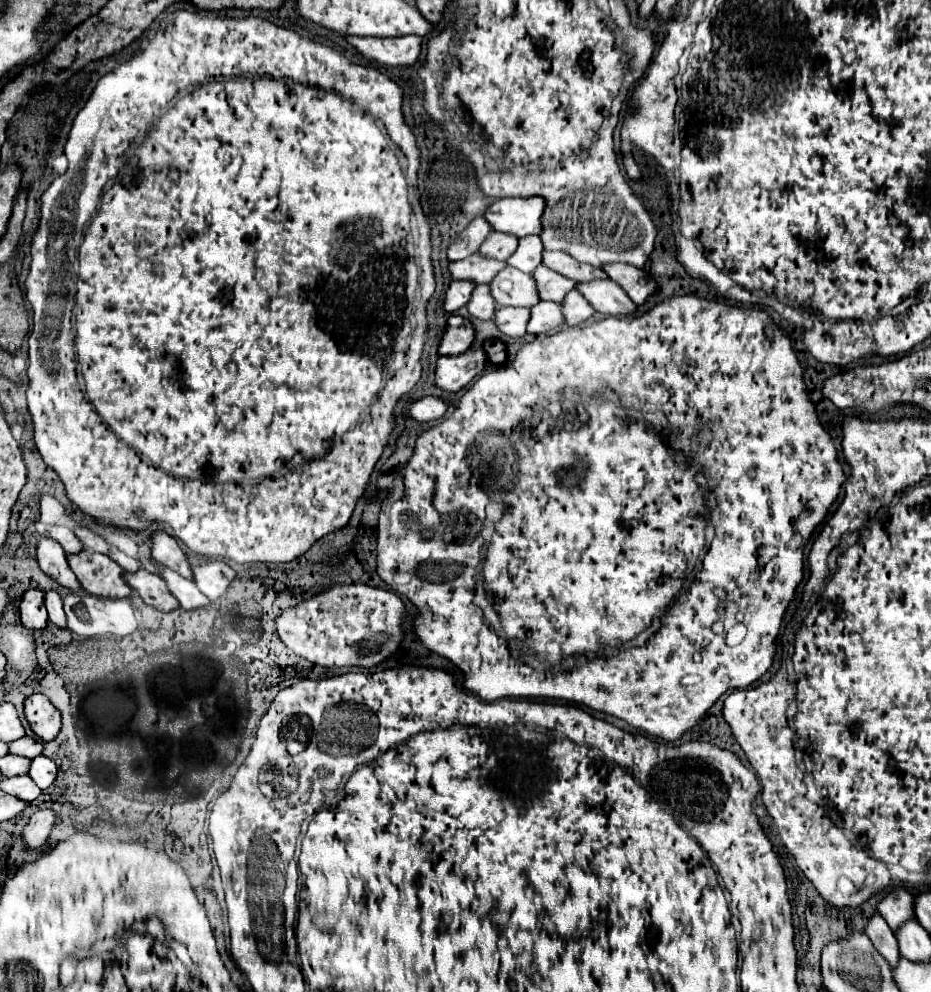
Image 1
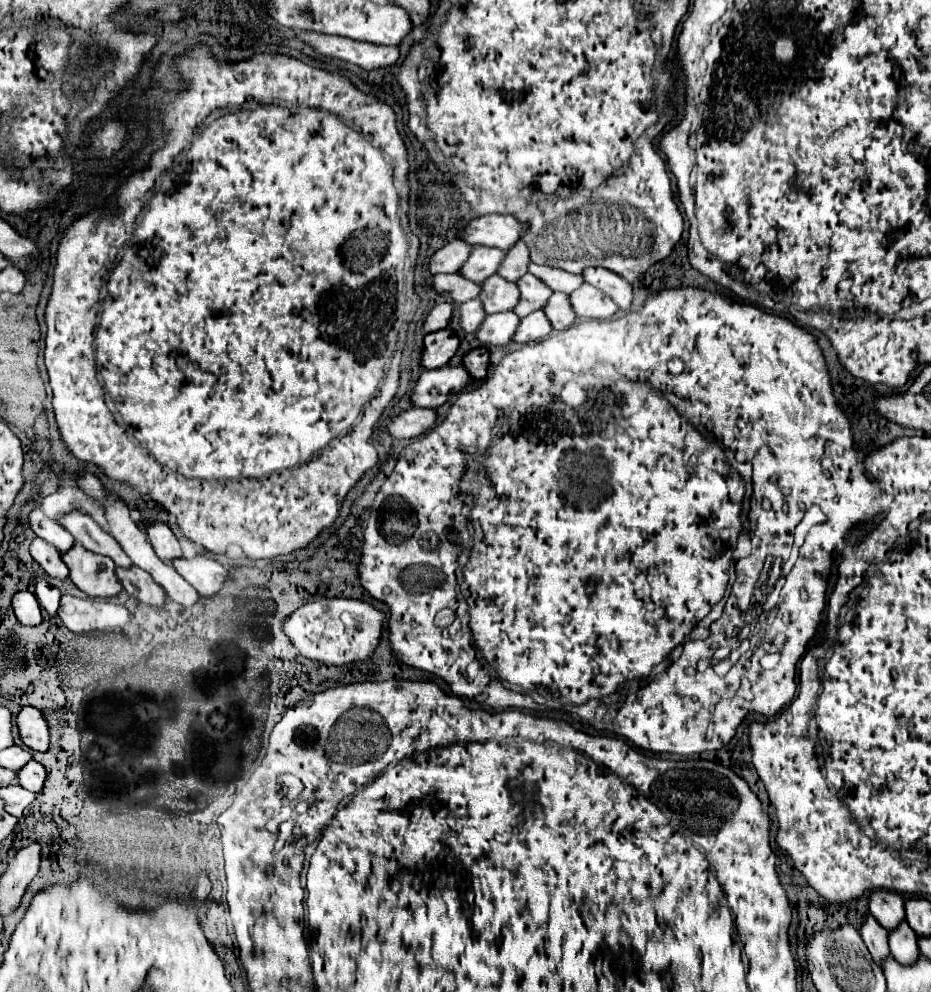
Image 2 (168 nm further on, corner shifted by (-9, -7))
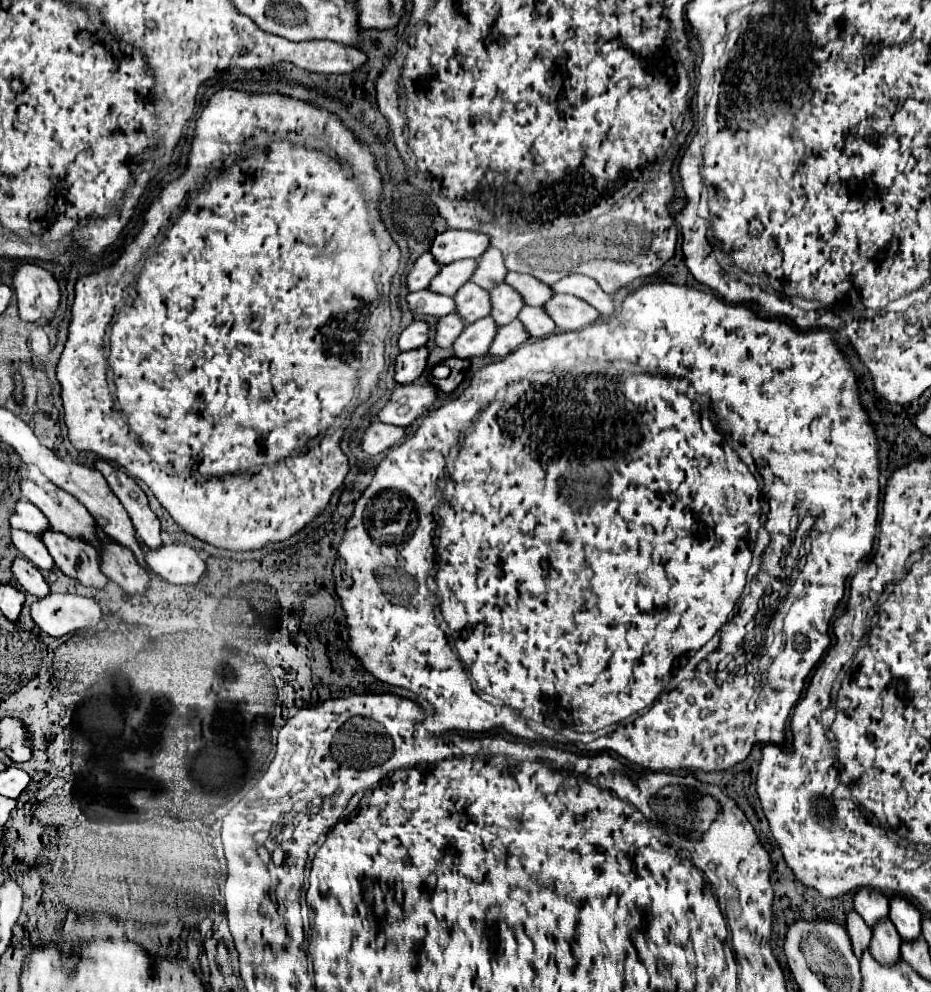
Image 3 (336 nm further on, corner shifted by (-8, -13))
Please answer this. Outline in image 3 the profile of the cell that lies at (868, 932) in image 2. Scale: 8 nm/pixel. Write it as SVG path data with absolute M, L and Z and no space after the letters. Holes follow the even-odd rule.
M848 912L844 928L848 930L850 942L852 942L852 952L860 958L862 952L868 948L870 938L872 938L872 930L864 924L864 920L856 914L856 912Z

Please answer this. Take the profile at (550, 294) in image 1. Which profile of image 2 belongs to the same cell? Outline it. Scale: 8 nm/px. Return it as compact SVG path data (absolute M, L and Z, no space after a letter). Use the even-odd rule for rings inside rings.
M525 274L521 280L517 280L517 286L521 290L521 300L513 312L521 318L529 312L545 308L545 300L549 300L553 294L553 290L547 284L541 284L541 280L537 280L533 274Z

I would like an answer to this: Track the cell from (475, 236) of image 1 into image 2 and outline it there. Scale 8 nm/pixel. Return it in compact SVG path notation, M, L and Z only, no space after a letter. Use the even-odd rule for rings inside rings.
M455 238L451 240L447 246L443 246L439 252L435 252L431 256L431 264L429 270L433 274L439 272L459 272L461 264L465 264L465 260L469 260L469 250L473 250L471 244L465 244L465 240Z

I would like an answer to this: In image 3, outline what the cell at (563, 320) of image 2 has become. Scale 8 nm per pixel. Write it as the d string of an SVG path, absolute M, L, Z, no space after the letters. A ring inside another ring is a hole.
M524 306L518 314L518 320L530 334L530 338L544 338L556 330L552 318L540 306Z

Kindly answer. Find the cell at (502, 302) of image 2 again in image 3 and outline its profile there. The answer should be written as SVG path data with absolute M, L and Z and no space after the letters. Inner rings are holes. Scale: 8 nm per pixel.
M466 282L454 296L456 302L456 314L462 318L464 324L472 324L478 318L484 318L490 314L490 296L484 288Z

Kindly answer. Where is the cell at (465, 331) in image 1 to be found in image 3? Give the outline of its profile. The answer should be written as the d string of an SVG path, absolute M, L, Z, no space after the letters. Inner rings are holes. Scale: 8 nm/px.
M418 348L412 352L402 352L396 358L396 366L394 366L394 380L396 384L410 384L416 378L420 378L420 374L426 368L426 358L428 358L430 350L428 348Z

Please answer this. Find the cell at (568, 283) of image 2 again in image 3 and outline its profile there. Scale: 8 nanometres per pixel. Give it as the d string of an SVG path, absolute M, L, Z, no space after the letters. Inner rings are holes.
M508 272L504 282L508 286L512 286L514 290L518 290L520 296L524 298L524 304L528 304L528 306L542 306L548 298L552 298L550 286L538 282L534 276L518 274L518 272Z

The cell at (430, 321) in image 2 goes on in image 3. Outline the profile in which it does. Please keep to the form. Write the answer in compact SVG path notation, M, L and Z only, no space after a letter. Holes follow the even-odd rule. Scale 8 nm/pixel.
M418 320L418 322L412 322L408 328L402 330L402 334L398 338L398 350L400 352L416 350L416 348L424 346L426 342L428 342L428 324Z

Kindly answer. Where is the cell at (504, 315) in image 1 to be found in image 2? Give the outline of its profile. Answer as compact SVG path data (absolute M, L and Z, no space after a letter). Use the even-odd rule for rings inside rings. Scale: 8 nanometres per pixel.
M515 312L489 314L475 334L481 340L481 344L505 346L513 340L513 332L517 330L519 322L521 322L521 318Z

